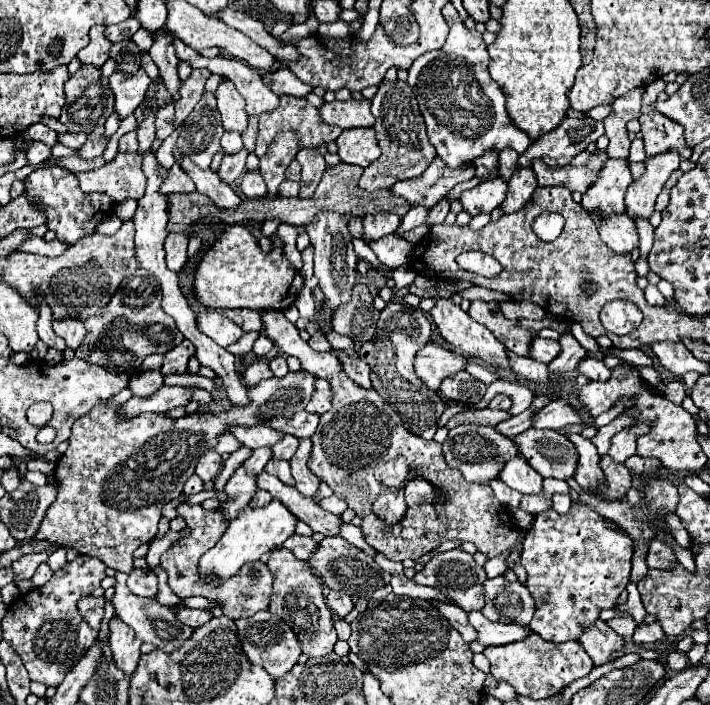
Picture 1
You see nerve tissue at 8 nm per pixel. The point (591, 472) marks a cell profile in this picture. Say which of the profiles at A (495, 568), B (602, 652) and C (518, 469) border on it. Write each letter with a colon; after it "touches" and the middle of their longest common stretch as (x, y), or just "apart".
A: apart
B: apart
C: apart

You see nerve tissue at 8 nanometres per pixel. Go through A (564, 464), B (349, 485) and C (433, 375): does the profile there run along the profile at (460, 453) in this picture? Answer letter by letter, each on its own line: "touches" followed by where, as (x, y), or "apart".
A: touches (516, 445)
B: touches (458, 470)
C: apart

